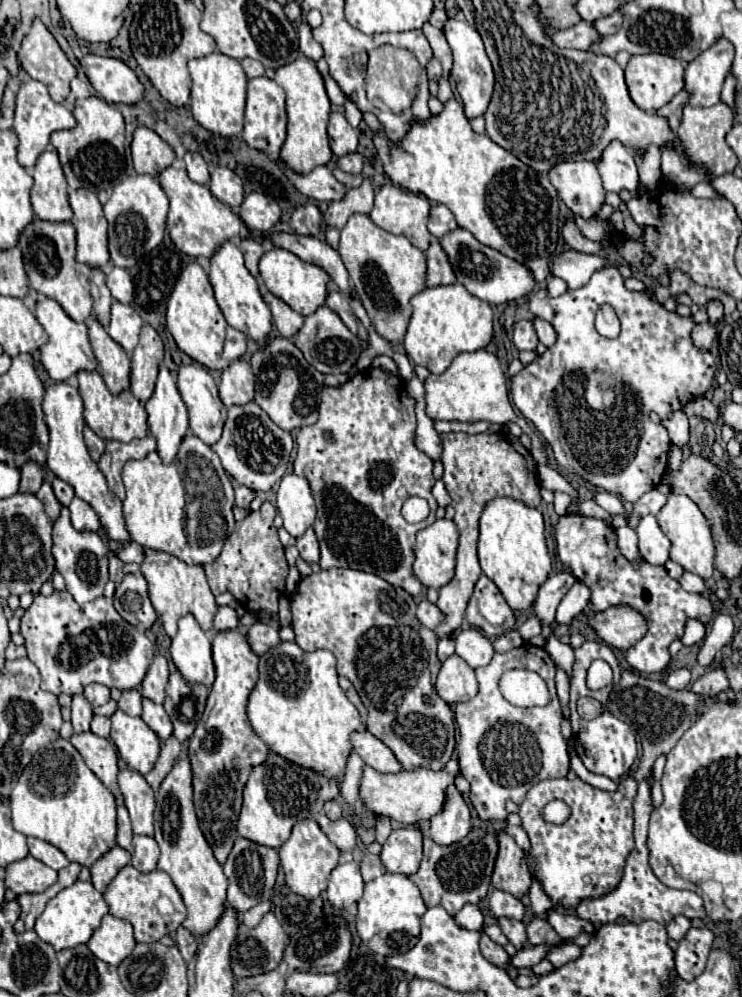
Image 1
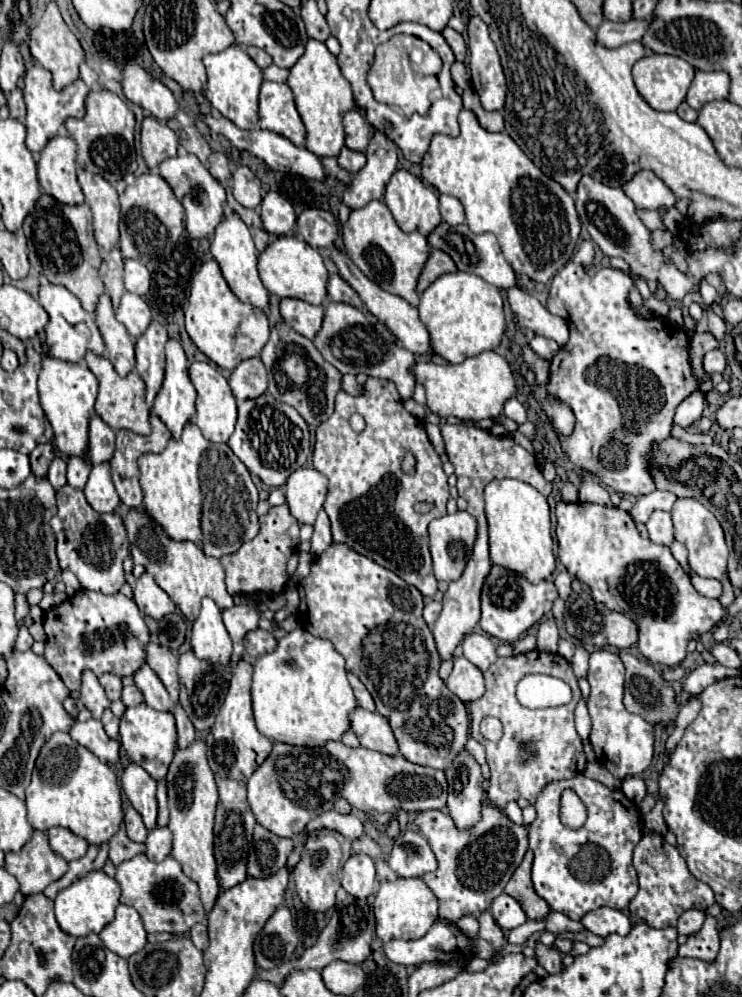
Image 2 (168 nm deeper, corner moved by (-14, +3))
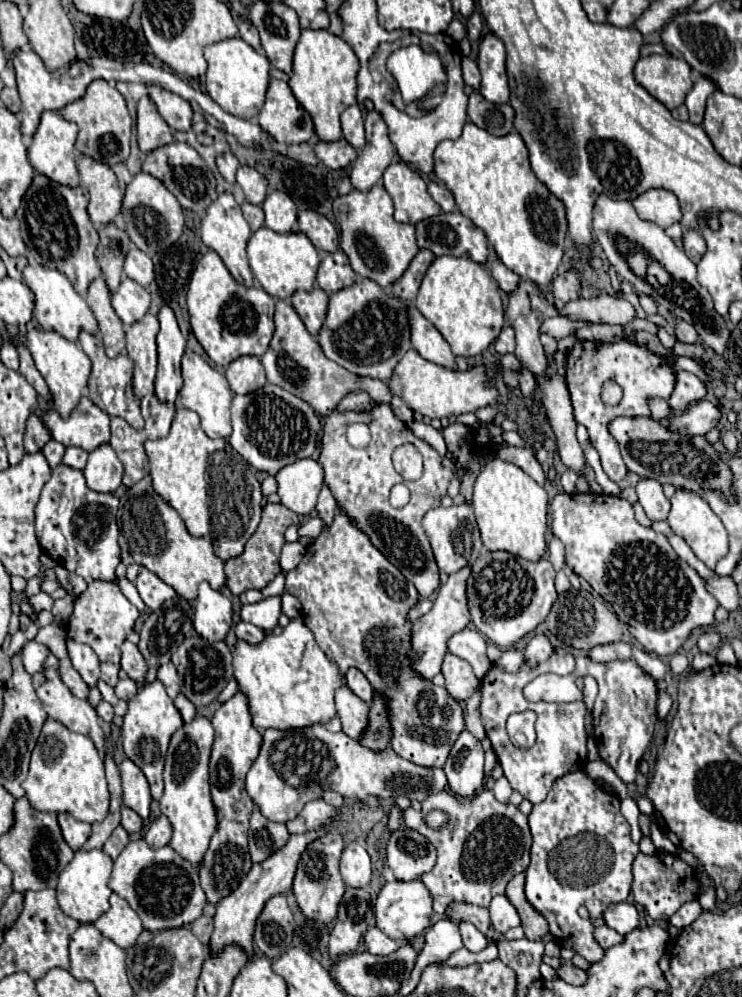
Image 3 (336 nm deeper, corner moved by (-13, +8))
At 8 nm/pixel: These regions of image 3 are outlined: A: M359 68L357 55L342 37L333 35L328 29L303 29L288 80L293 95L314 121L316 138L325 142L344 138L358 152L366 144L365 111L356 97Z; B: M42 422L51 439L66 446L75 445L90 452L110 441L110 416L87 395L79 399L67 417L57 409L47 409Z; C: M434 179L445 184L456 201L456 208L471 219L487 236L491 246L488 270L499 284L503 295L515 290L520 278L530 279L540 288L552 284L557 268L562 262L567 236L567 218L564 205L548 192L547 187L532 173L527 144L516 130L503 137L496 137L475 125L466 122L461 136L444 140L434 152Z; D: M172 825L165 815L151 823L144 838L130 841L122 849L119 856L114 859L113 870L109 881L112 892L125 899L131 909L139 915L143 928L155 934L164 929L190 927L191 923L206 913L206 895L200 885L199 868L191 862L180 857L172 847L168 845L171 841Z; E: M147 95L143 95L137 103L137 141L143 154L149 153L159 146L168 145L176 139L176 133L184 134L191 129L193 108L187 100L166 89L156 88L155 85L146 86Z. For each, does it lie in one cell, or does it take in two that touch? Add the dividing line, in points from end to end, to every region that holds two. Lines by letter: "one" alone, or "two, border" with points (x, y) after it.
A: two, border (358, 103), (350, 104), (339, 116), (342, 137)
B: one
C: two, border (491, 248), (493, 253), (519, 278)
D: two, border (144, 838), (149, 845), (155, 848), (167, 844)
E: two, border (148, 94), (160, 116), (175, 133)

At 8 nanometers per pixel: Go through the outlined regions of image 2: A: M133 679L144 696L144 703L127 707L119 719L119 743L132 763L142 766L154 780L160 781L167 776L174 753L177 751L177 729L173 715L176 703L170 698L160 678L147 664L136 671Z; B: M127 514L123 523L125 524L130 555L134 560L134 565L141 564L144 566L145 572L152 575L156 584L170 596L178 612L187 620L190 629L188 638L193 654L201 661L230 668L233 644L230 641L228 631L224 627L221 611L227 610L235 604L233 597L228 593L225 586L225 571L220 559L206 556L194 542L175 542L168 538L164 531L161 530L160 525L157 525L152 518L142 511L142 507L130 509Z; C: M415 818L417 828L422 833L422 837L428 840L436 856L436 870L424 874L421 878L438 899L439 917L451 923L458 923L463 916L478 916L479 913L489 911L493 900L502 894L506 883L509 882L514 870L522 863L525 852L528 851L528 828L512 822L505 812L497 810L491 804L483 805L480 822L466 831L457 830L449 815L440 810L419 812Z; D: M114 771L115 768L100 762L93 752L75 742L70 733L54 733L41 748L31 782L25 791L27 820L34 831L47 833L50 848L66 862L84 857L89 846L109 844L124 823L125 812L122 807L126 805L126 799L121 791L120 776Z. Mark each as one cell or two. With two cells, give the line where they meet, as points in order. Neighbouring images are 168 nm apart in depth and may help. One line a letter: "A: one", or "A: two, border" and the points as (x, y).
A: two, border (144, 703), (147, 703), (153, 709), (172, 713)
B: two, border (221, 610), (206, 596), (201, 601), (195, 618), (189, 624)
C: one
D: two, border (46, 832), (54, 826), (66, 827), (79, 835), (89, 845)

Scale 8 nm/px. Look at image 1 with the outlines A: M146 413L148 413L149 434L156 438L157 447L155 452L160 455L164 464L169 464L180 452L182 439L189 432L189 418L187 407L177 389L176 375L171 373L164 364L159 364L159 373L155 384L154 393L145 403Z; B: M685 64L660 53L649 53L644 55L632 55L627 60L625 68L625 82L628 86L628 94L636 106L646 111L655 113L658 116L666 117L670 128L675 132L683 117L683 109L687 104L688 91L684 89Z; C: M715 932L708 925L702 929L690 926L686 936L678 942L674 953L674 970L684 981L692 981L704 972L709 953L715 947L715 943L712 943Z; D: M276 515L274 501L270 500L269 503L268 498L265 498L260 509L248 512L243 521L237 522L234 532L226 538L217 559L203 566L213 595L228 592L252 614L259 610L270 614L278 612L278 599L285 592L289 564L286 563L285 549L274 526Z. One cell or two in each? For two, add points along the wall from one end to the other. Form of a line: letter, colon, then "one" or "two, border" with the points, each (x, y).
A: one
B: two, border (683, 89), (664, 104), (657, 113)
C: one
D: one

